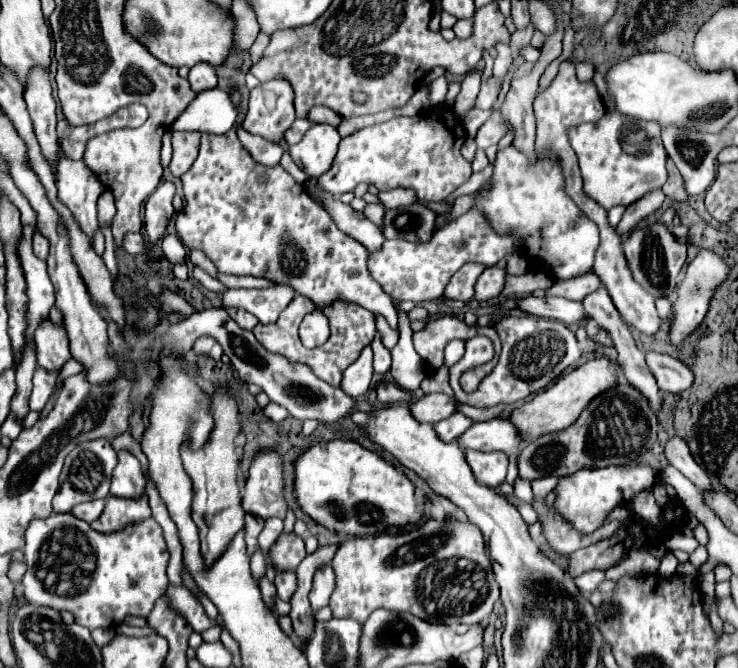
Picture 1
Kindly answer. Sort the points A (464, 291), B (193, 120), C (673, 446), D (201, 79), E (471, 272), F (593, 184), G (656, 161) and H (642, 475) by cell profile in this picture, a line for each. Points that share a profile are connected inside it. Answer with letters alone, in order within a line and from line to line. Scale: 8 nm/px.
A E
B
C
D
F G
H

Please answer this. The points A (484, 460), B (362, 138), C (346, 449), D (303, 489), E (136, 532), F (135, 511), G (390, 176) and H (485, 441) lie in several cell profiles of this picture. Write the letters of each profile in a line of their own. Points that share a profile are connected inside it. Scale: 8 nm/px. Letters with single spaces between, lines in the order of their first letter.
A
B G
C D
E
F
H

